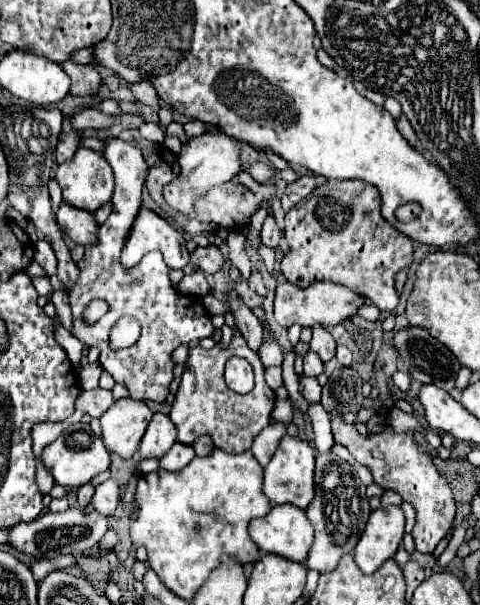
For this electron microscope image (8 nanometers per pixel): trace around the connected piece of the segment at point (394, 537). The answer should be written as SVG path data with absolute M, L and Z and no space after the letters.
M379 507L371 511L367 527L353 551L355 563L365 575L375 573L397 553L405 533L405 515L401 507Z

